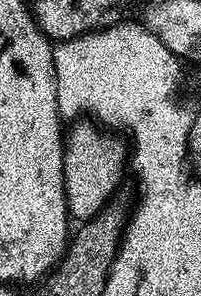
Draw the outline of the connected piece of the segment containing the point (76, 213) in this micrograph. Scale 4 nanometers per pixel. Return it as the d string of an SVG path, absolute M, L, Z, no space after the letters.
M79 120L72 126L75 127L66 131L63 144L67 213L72 219L86 220L99 213L112 199L111 193L123 178L123 169L126 171L129 166L129 146L118 133L108 132L94 121Z

